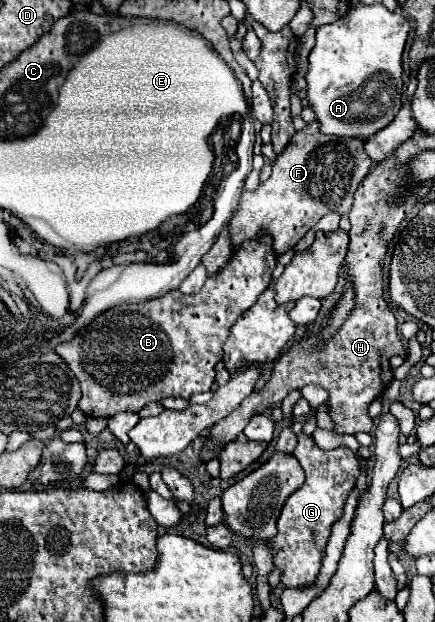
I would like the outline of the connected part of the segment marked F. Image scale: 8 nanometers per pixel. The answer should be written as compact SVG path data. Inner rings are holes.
M318 123L306 125L298 131L286 149L272 165L268 181L260 183L256 191L244 191L240 197L240 211L232 217L228 231L232 247L256 239L260 231L272 237L274 255L282 255L296 241L300 241L326 213L346 215L352 209L352 199L366 177L372 159L364 151L364 141L320 135Z

